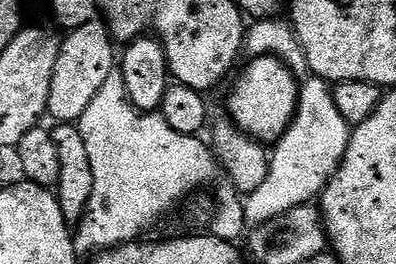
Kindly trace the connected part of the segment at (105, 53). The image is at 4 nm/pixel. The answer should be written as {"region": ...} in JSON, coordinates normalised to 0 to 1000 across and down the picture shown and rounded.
{"region":[[[237,76],[199,106],[172,117],[154,159],[149,227],[139,227],[139,273],[129,288],[129,348],[124,352],[121,443],[136,447],[144,470],[202,466],[210,424],[220,424],[220,394],[240,379],[240,348],[260,333],[270,288],[290,258],[288,148],[273,95],[263,80]]]}

